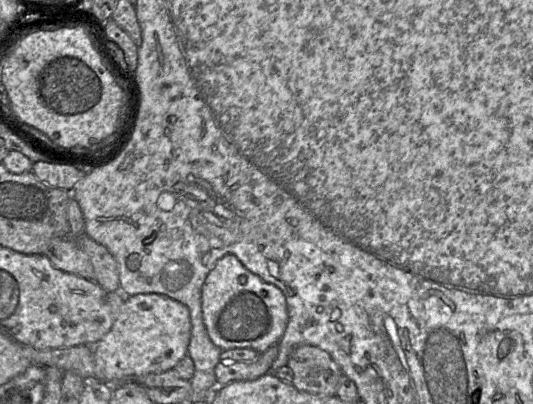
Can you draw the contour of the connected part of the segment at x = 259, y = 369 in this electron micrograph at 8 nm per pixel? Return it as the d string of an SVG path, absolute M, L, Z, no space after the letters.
M277 344L259 353L253 361L219 361L215 368L217 384L223 386L234 381L252 381L269 373L278 353Z

